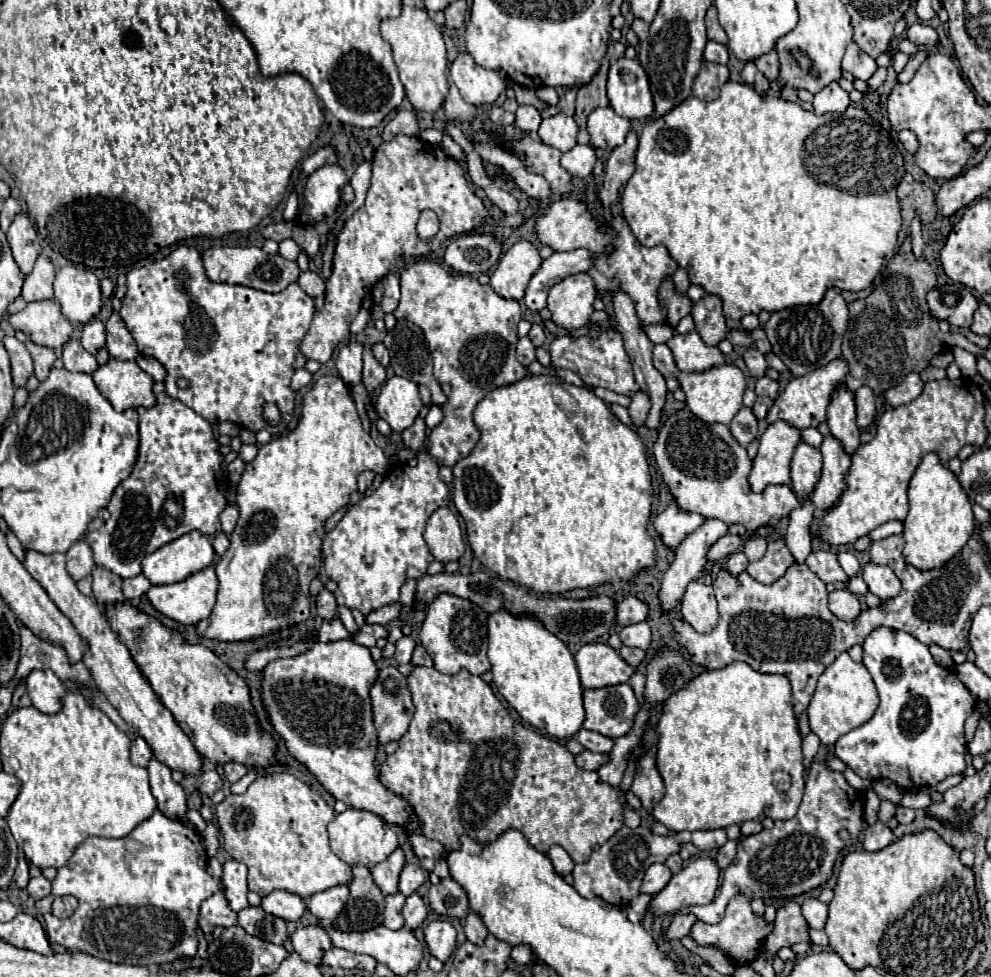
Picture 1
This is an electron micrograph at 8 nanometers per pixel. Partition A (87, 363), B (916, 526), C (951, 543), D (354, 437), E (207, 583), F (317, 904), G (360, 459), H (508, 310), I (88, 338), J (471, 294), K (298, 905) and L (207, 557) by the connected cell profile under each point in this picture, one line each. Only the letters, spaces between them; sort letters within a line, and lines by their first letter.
A
B C
D G
E
F
H J
I
K
L

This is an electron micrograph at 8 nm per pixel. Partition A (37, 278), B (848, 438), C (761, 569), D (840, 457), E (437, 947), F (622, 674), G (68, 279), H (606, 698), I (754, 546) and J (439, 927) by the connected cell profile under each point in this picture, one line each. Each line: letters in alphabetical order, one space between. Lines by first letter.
A
B
C
D
E J
F
G
H
I

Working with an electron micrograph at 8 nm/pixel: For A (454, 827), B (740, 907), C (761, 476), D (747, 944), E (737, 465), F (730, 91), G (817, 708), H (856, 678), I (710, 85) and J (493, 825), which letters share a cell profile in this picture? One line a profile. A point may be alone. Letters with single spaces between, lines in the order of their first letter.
A J
B D
C
E
F
G H
I

